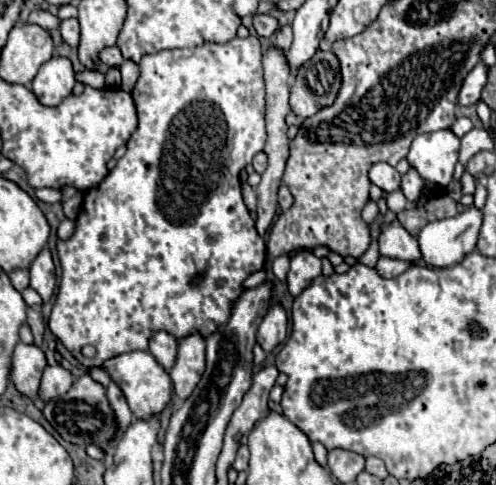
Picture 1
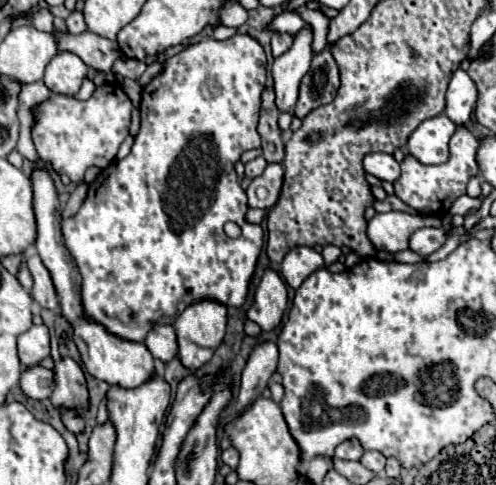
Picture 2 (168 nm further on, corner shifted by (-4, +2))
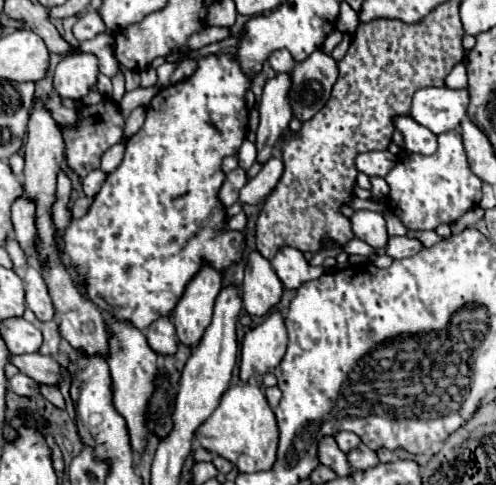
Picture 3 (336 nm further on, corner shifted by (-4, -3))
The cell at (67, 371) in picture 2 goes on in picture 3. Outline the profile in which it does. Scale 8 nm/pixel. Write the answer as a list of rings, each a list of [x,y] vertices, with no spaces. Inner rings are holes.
[[[33,353],[33,355],[11,357],[11,363],[17,365],[21,373],[29,375],[31,379],[35,379],[39,385],[59,387],[59,383],[61,383],[61,367],[53,357]]]

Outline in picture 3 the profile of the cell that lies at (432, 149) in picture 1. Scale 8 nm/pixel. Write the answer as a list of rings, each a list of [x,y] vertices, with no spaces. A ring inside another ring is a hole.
[[[397,117],[395,127],[403,133],[407,151],[421,155],[433,155],[437,151],[437,135],[433,135],[433,131],[429,131],[427,127],[413,123],[413,119],[409,117]]]

